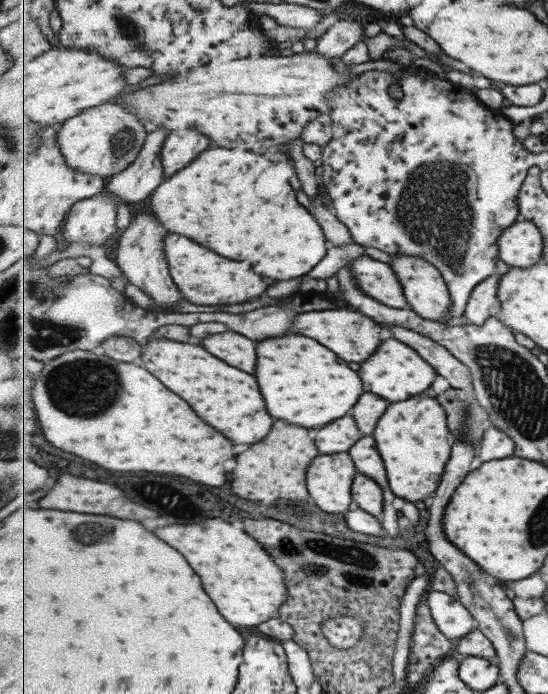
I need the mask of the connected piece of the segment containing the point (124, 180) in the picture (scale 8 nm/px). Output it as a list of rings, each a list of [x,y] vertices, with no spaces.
[[[162,126],[148,133],[138,157],[123,172],[110,178],[106,191],[116,195],[124,204],[152,197],[153,192],[165,182],[162,154],[169,132]]]

